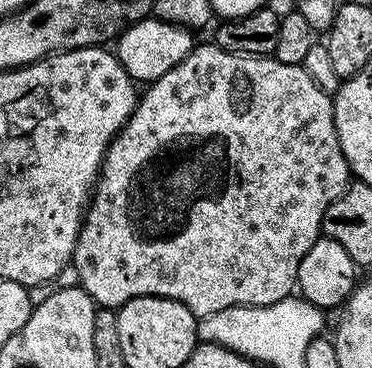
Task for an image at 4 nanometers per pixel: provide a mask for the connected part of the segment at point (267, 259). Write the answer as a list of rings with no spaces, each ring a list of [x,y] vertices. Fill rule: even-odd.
[[[197,44],[194,45],[193,51],[191,51],[179,65],[171,68],[171,72],[166,72],[163,76],[159,76],[159,80],[150,82],[144,87],[137,106],[133,110],[133,115],[129,117],[127,124],[122,130],[114,136],[112,144],[107,148],[105,159],[101,162],[101,172],[97,176],[97,185],[93,188],[89,208],[85,211],[85,220],[81,223],[81,231],[77,237],[71,266],[72,269],[77,269],[78,279],[76,278],[76,281],[79,283],[81,289],[87,291],[87,293],[93,297],[93,301],[101,308],[120,308],[124,302],[129,302],[133,298],[155,296],[156,298],[170,298],[171,300],[175,300],[179,304],[187,307],[192,314],[197,315],[198,319],[203,319],[211,316],[215,312],[223,312],[223,308],[231,308],[232,306],[270,306],[279,300],[290,297],[290,295],[294,293],[297,285],[299,264],[303,260],[303,256],[307,256],[311,244],[315,244],[318,238],[322,237],[321,221],[325,215],[326,208],[329,207],[349,185],[351,185],[349,165],[343,156],[343,152],[339,148],[339,136],[335,132],[333,99],[326,90],[319,88],[319,84],[315,84],[315,80],[311,80],[311,76],[305,70],[304,65],[283,64],[278,58],[272,56],[256,58],[255,56],[247,56],[246,54],[232,54],[223,48],[219,48],[215,44],[209,44],[209,46]]]

